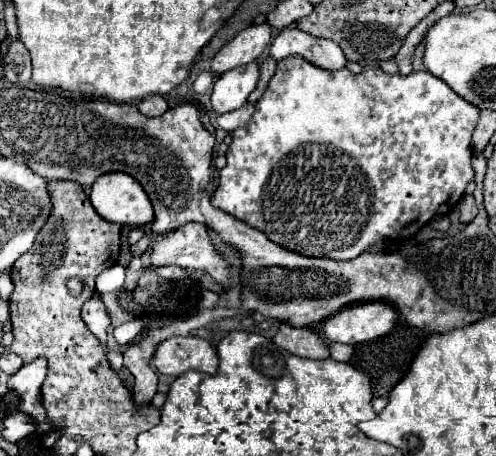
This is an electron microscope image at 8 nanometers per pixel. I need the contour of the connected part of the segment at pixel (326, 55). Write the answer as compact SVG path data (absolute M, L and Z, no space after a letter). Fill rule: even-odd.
M298 28L282 30L270 44L270 56L274 60L282 60L290 54L300 54L302 58L324 70L346 68L346 58L338 44L334 44L332 40L312 38Z

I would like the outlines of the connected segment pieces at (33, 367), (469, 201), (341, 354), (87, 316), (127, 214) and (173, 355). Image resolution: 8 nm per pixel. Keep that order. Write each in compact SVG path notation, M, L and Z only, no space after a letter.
M36 358L34 362L24 364L8 380L8 388L20 394L20 400L22 400L20 410L35 420L35 433L38 435L47 435L52 432L52 426L48 426L46 412L40 402L40 386L44 378L46 378L46 358Z
M464 196L460 200L460 204L458 204L458 210L460 210L460 222L464 222L464 224L472 222L476 218L476 214L478 214L478 208L476 208L472 196Z
M330 344L330 358L338 362L348 362L352 356L352 346L348 344Z
M92 296L88 302L82 306L82 320L88 326L88 330L102 342L104 348L107 347L107 329L110 324L108 312L98 296Z
M108 172L96 178L90 190L90 202L108 222L140 226L154 220L146 192L130 174L124 172Z
M172 336L160 342L154 350L154 366L168 376L180 376L188 370L200 370L216 374L218 356L216 350L198 336Z

